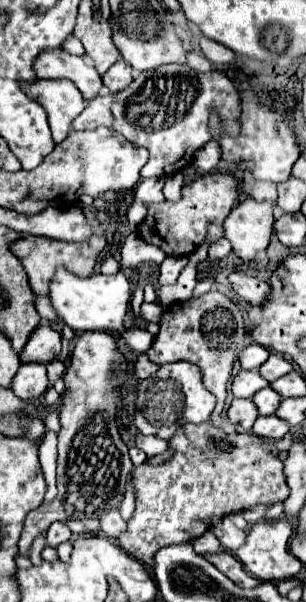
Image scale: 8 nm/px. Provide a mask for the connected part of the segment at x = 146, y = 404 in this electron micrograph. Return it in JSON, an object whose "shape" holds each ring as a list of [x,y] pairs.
{"shape":[[[190,362],[162,364],[158,372],[150,378],[140,380],[134,402],[134,426],[140,434],[158,436],[170,440],[172,434],[184,424],[206,422],[216,406],[214,394],[210,394],[202,384],[200,368]]]}

